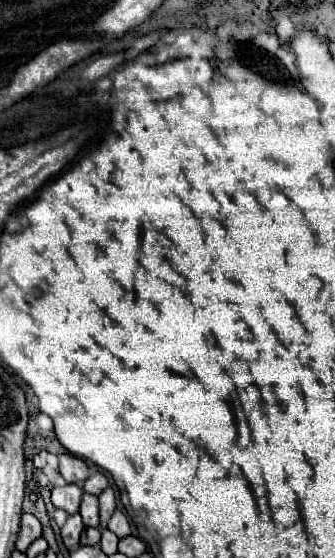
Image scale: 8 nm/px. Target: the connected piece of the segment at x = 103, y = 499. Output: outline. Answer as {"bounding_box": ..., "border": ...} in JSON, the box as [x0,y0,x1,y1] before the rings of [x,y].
{"bounding_box":[100,487,116,529],"border":[[[108,487],[102,495],[100,495],[100,529],[106,529],[108,519],[112,517],[116,509],[116,499],[114,499],[114,491]]]}

